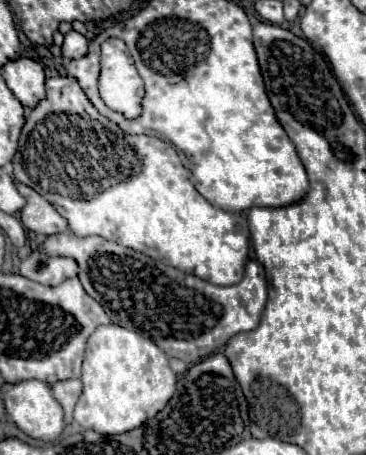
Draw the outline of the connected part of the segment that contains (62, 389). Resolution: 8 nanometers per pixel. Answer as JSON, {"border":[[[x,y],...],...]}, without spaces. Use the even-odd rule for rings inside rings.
{"border":[[[80,379],[56,381],[56,383],[52,385],[52,393],[54,393],[54,397],[58,399],[58,403],[62,405],[64,415],[66,415],[66,421],[70,423],[70,421],[72,421],[74,405],[76,405],[80,393],[82,393],[82,383],[80,383]]]}

